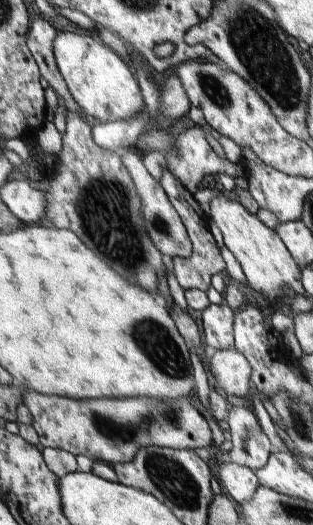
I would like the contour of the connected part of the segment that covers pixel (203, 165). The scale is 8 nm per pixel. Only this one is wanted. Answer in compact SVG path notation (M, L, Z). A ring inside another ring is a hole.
M206 123L204 126L199 127L196 125L193 128L187 129L186 132L179 134L175 138L175 145L168 152L165 153L164 162L168 170L181 182L182 186L186 187L193 195L197 192L202 178L209 174L228 173L235 178L236 176L246 179L248 170L240 163L232 163L228 159L220 158L209 143L207 135L210 134L211 126Z

